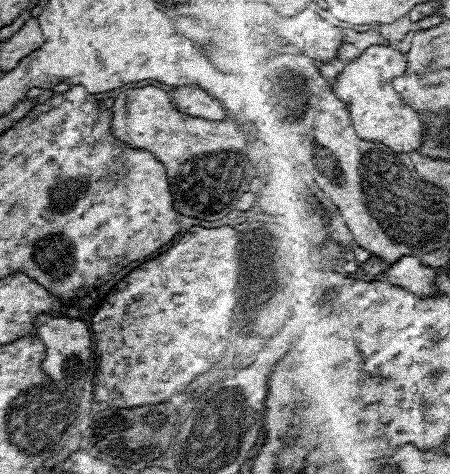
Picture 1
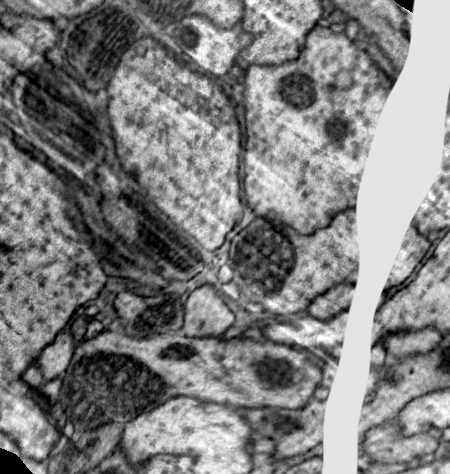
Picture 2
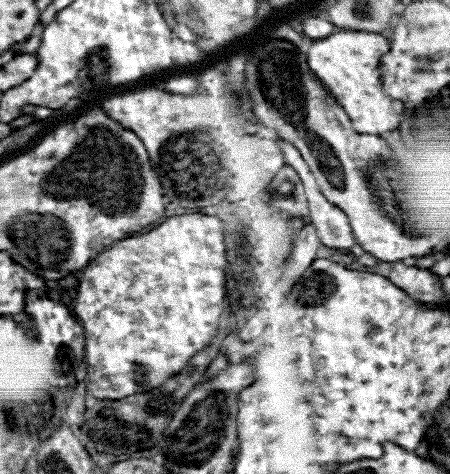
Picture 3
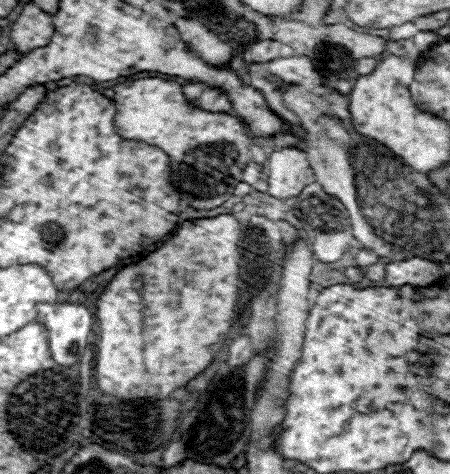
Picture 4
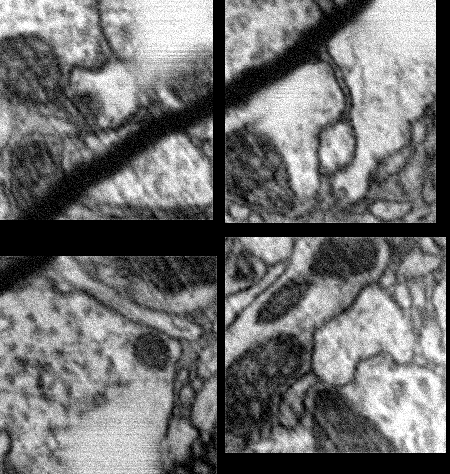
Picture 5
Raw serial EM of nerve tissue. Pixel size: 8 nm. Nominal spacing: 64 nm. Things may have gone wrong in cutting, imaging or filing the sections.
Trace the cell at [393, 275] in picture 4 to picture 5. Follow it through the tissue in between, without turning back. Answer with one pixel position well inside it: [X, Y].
[176, 450]

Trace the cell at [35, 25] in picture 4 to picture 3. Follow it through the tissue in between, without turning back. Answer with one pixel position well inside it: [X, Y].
[12, 75]

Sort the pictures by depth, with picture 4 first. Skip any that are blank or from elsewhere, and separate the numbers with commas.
4, 2, 1, 5, 3

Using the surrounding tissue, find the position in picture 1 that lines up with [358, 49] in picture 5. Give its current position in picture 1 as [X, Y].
[99, 62]

